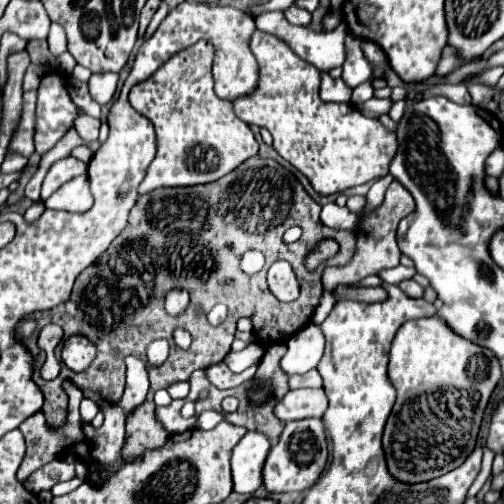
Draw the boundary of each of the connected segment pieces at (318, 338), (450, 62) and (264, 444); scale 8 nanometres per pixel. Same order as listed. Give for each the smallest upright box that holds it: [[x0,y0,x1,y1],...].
[[281,324,325,376],[437,46,461,74],[231,432,271,494]]

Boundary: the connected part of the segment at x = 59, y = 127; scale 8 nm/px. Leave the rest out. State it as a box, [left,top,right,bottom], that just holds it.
[35,74,77,154]

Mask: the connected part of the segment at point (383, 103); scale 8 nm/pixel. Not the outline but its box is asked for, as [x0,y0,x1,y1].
[363,98,391,118]

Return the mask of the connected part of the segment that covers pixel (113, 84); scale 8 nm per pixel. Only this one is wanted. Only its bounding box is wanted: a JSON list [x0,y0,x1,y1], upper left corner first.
[89,72,117,104]

